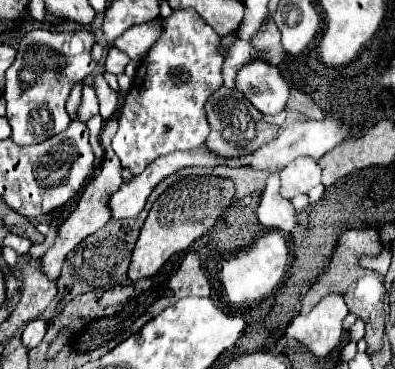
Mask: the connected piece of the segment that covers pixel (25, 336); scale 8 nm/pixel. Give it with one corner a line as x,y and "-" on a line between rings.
36,318
36,320
28,322
28,326
24,328
20,340
30,350
30,348
34,348
34,346
40,344
40,340
44,338
44,334
46,334
46,322
42,318

